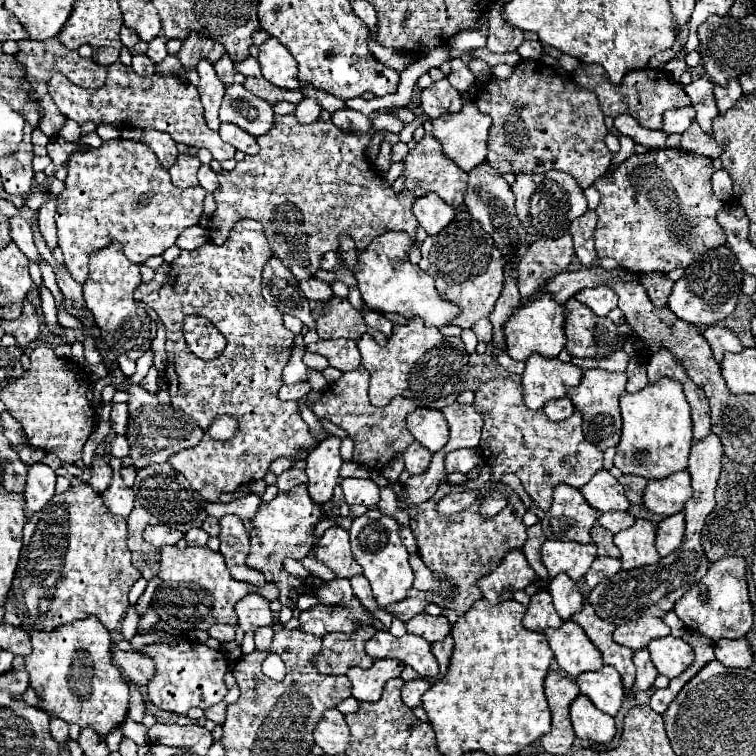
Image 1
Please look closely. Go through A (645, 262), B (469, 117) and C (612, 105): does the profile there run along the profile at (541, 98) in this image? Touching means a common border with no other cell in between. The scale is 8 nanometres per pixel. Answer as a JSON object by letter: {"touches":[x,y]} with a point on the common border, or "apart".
{"A":{"touches":[602,175]},"B":{"touches":[488,129]},"C":{"touches":[590,92]}}

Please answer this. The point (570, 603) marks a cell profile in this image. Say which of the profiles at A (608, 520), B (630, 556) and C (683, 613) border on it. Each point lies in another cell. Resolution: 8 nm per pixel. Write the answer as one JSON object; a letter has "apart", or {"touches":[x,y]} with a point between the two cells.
{"A":"apart","B":"apart","C":"apart"}

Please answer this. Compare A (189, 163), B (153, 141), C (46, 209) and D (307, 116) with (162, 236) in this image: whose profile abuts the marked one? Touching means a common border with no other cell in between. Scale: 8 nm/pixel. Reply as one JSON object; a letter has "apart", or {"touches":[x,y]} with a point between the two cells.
{"A":{"touches":[177,186]},"B":{"touches":[154,154]},"C":{"touches":[55,222]},"D":"apart"}

